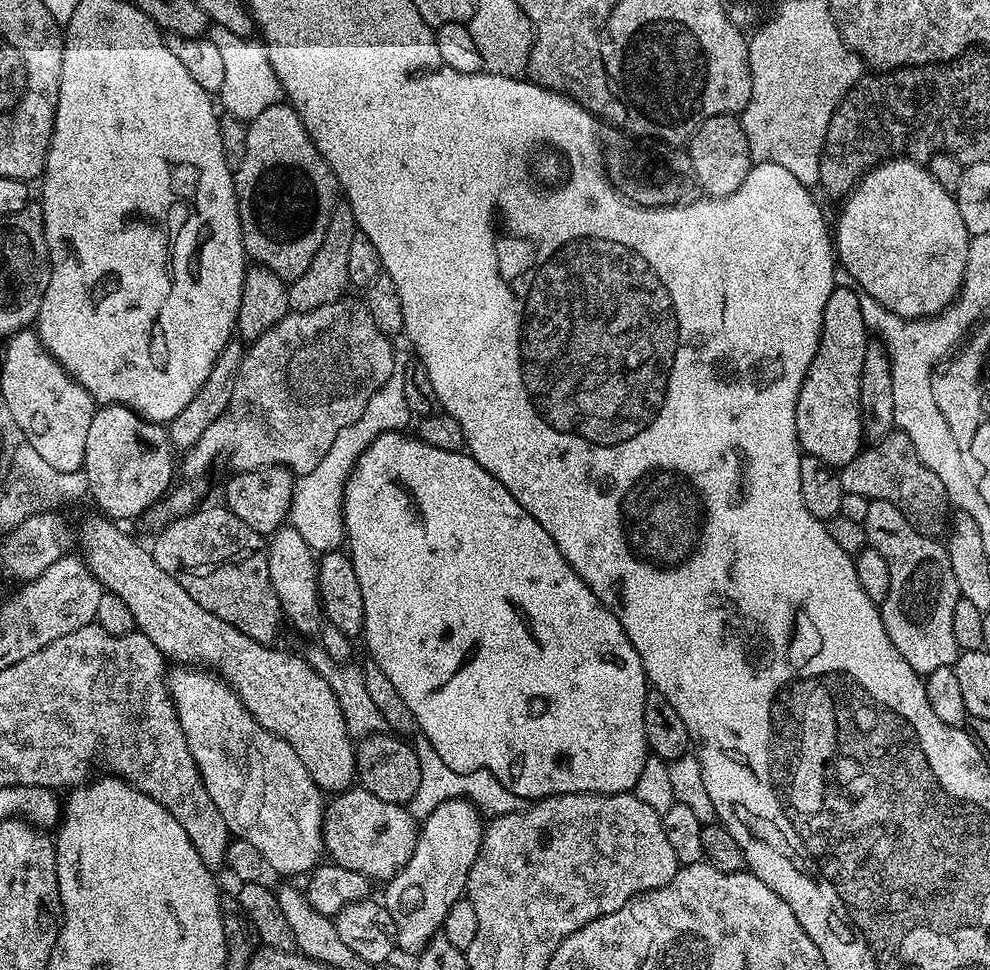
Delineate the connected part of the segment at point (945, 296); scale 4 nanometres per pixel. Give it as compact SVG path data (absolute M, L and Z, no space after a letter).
M889 158L860 177L855 188L843 197L840 217L834 220L834 252L838 264L852 275L851 283L870 294L885 308L907 320L923 320L951 304L960 293L968 257L966 222L958 214L956 197L927 172L923 163L907 158Z

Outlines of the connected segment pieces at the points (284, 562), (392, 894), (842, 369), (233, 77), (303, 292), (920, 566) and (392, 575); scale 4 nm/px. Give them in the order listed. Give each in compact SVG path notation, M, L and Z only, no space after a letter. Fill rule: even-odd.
M290 524L283 525L268 540L267 565L270 567L271 585L280 602L281 613L292 622L304 636L315 637L324 623L317 590L317 559L299 534Z
M447 800L442 802L442 806L438 806L438 810L431 812L419 825L416 849L410 862L406 862L403 870L387 881L385 888L388 889L382 897L382 903L387 908L390 918L394 918L396 942L401 953L404 951L416 954L428 945L432 937L443 929L444 919L450 906L454 906L454 902L458 902L465 895L468 871L474 866L480 853L480 844L484 840L486 824L483 819L481 821L480 819L482 819L480 809L469 800Z
M847 287L833 288L826 302L820 345L806 370L796 403L796 437L801 449L837 470L862 451L866 440L860 417L860 379L870 333L862 318L860 292Z
M212 24L206 38L218 46L222 53L222 63L226 69L226 78L222 82L222 90L218 93L219 103L224 103L223 111L229 116L236 116L242 121L250 121L266 106L281 103L282 89L280 79L274 74L274 66L268 57L268 50L256 38L245 38L238 34L230 34L226 26ZM221 100L221 101L220 101Z
M346 202L337 203L336 209L330 214L330 226L326 226L326 238L322 238L322 246L318 246L318 254L310 261L310 266L302 270L298 279L288 284L288 307L294 312L309 312L318 310L318 306L326 306L330 302L341 299L344 292L350 288L350 262L354 258L354 249L357 247L358 229L356 219Z
M885 500L868 501L863 526L864 532L868 535L869 545L874 550L878 550L878 554L884 552L882 558L892 556L890 590L879 605L880 617L890 642L896 647L900 657L915 672L920 673L921 677L928 676L934 670L953 667L957 656L961 653L961 648L955 642L953 631L954 608L961 595L958 582L955 581L954 572L951 570L947 547L939 539L923 536L917 528L910 526L906 514L902 514L898 506Z
M398 431L387 432L379 436L360 455L356 468L352 471L350 479L348 479L348 485L344 487L346 552L347 555L352 557L354 574L358 574L358 590L362 590L362 606L364 607L362 640L368 643L368 652L372 655L369 656L371 663L377 664L382 670L382 674L386 674L386 678L390 678L390 682L394 682L394 690L398 690L398 694L402 694L402 699L406 701L406 706L410 706L410 714L414 714L416 727L422 733L423 739L428 740L430 746L434 746L434 750L438 750L438 758L442 758L442 762L446 762L446 766L450 766L450 770L455 772L492 772L498 778L498 782L502 782L502 786L506 786L506 790L524 797L525 801L528 802L535 802L545 796L561 796L571 792L597 792L603 796L618 794L619 792L631 793L635 789L632 787L639 780L641 783L646 772L646 765L650 759L648 743L646 742L646 730L644 729L644 707L646 706L650 685L648 676L644 672L644 663L641 662L640 655L634 650L626 630L622 630L620 620L594 595L590 590L590 586L586 586L583 578L569 566L566 558L558 550L554 538L550 538L550 534L546 534L546 530L542 530L542 526L538 526L535 518L509 494L506 486L499 484L485 468L478 466L476 460L463 451L447 452L428 445L415 435L404 435L408 434Z

